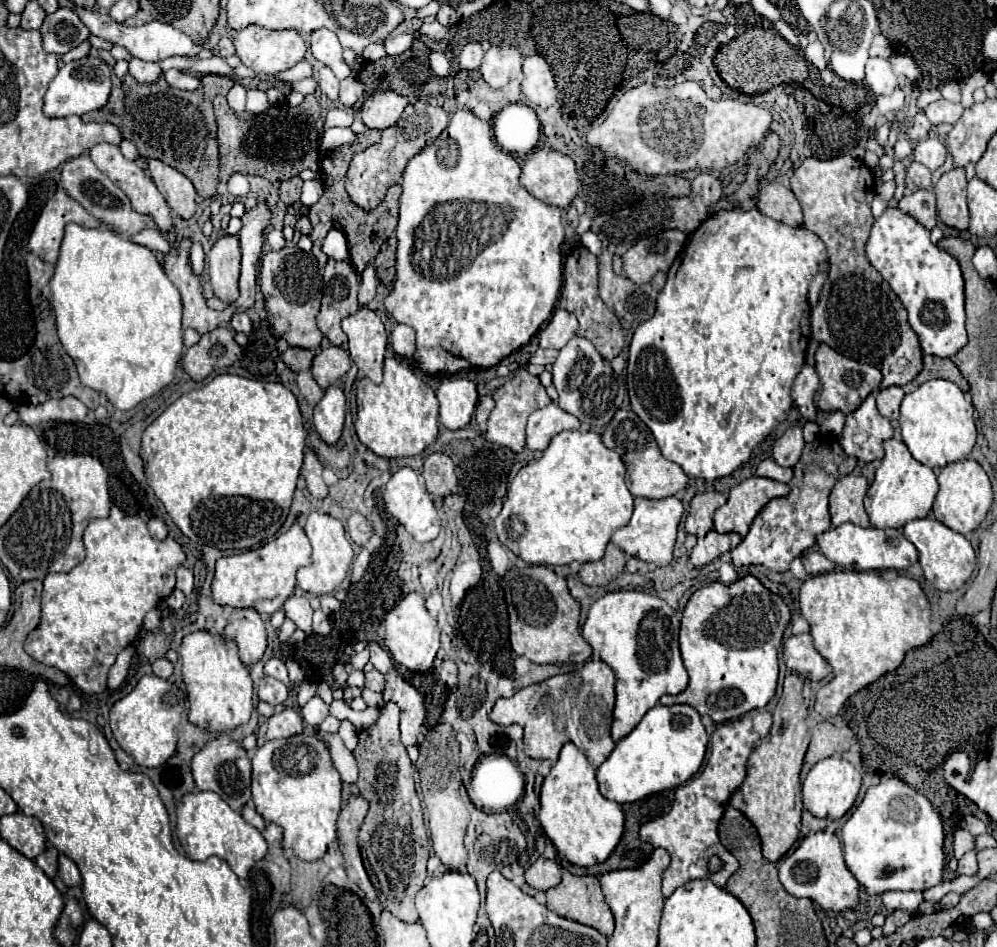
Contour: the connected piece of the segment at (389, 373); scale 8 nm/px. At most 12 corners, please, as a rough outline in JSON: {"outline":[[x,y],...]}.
{"outline":[[399,358],[357,382],[357,436],[377,456],[437,438],[435,392]]}

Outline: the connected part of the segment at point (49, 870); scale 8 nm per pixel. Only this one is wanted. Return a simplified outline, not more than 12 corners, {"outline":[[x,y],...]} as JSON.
{"outline":[[49,846],[35,862],[45,876],[57,874],[57,850]]}

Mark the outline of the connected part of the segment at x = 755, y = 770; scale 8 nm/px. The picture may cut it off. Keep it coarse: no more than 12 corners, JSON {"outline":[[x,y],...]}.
{"outline":[[785,678],[771,732],[729,800],[763,856],[799,838],[809,746],[803,680]]}

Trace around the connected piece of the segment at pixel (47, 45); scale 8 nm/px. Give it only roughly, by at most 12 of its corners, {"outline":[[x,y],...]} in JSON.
{"outline":[[73,8],[47,14],[43,50],[65,54],[91,36]]}

